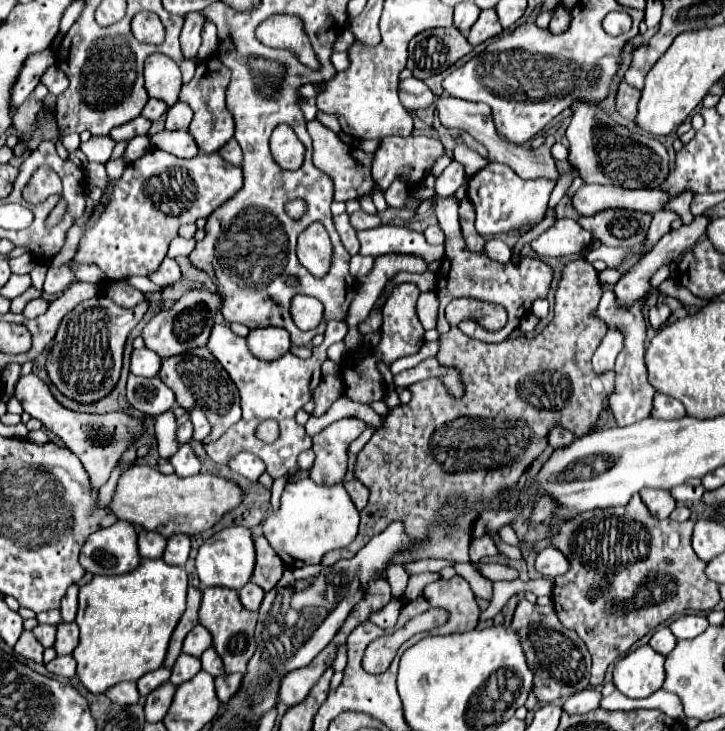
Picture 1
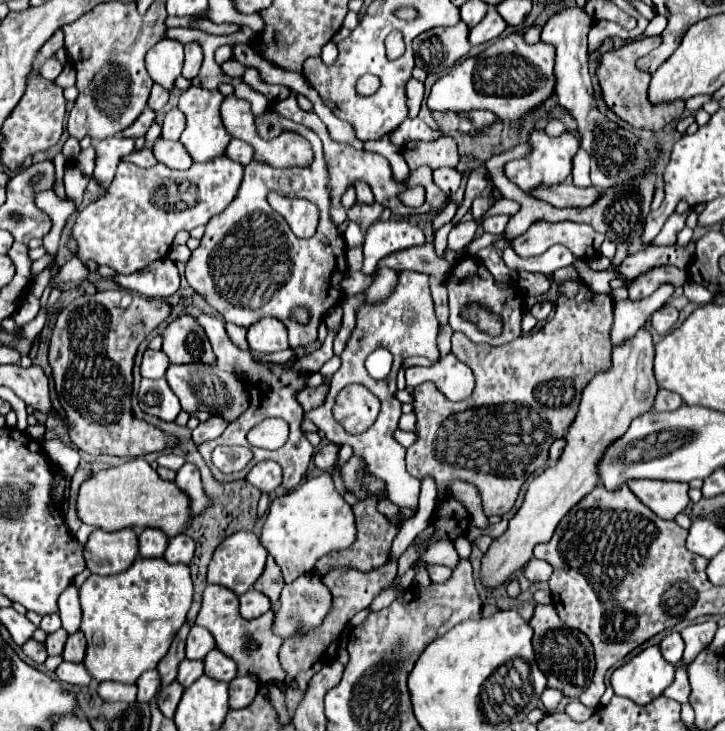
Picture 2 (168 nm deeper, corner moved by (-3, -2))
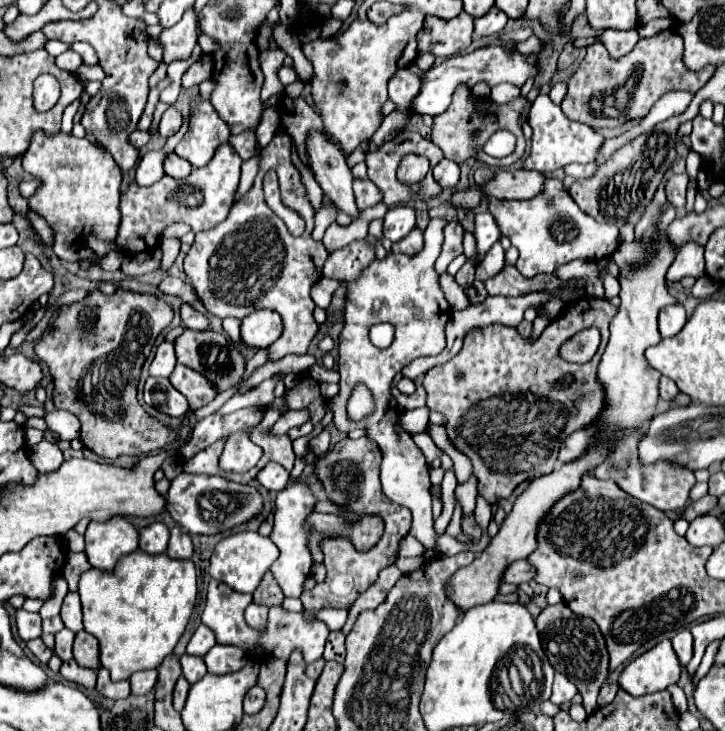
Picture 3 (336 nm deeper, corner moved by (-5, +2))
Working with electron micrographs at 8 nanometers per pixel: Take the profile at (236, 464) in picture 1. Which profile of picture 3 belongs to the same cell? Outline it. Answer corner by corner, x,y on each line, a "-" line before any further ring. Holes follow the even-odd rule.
270,462
270,464
266,464
260,472
258,472
258,482
266,488
266,490
270,490
270,492
280,492
280,490
284,490
288,484
288,478
286,478
286,470
280,466
280,464
274,464
274,462

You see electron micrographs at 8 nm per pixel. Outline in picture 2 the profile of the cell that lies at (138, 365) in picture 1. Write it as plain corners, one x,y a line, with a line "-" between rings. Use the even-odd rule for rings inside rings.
146,350
140,364
142,378
158,378
166,374
168,368
168,356
162,350

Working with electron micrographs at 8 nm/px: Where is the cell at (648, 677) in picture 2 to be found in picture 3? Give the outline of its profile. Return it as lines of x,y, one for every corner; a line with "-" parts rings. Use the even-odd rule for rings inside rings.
662,640
652,650
634,658
618,676
618,684
632,696
666,690
680,678
680,662
670,640

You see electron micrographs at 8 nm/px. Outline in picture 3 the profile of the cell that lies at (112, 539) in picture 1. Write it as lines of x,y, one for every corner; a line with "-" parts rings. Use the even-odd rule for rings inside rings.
112,516
106,522
90,522
84,536
86,536
88,562
100,570
112,570
120,556
138,550
138,530
124,516

